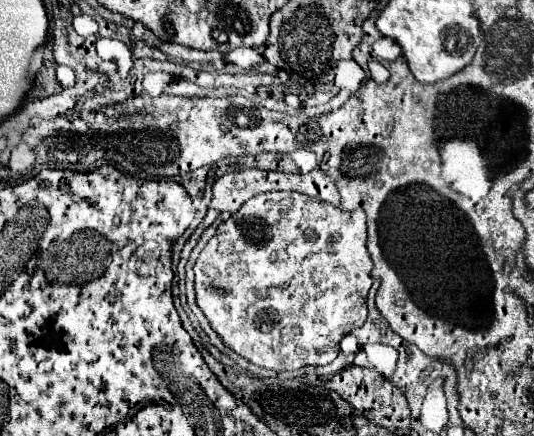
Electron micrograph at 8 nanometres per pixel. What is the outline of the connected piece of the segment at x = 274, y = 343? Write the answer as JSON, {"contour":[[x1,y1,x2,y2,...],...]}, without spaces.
{"contour":[[291,191,257,195,223,221,201,251,193,267,197,305,223,343,259,367,295,371,305,365,329,365,339,355,339,341,367,319,373,261,365,241,367,225,361,209,345,213,339,207]]}

